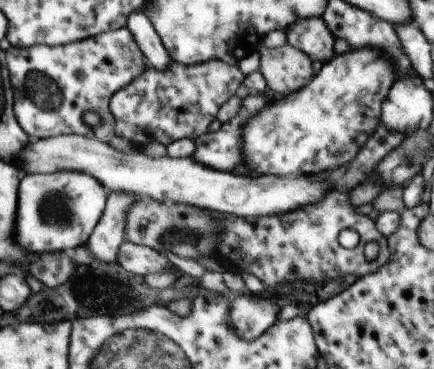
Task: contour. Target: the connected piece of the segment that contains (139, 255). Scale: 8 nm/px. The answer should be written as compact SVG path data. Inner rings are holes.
M128 240L120 245L117 262L124 270L136 276L160 274L164 270L180 272L180 277L184 274L162 253L144 245L136 245Z

